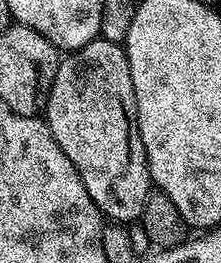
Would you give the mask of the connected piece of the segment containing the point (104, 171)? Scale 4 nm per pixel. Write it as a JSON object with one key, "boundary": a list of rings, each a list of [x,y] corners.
{"boundary":[[[96,38],[90,40],[85,47],[76,48],[64,55],[47,96],[45,119],[51,127],[53,138],[57,138],[57,146],[61,146],[69,162],[77,166],[81,182],[85,182],[85,190],[89,190],[89,198],[93,198],[104,217],[124,226],[130,225],[130,220],[138,221],[143,215],[145,202],[153,191],[153,185],[145,146],[141,142],[137,126],[137,98],[133,90],[133,74],[126,47]]]}

